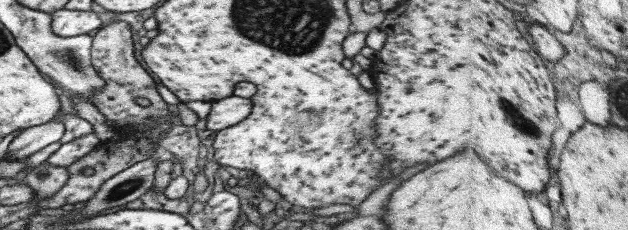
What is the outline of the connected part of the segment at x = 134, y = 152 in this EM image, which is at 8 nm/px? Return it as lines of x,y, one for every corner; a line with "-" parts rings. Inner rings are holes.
113,21
91,34
90,65
94,66
98,78
104,81
102,88
92,90
94,102
91,97
90,104
95,105
106,121
111,121
118,126
111,128
119,133
119,139
101,141
99,146
90,153
65,167
68,178
64,185
54,195
36,202
36,205
46,207
51,211
56,211
66,203
88,201
100,189
100,185
112,175
147,159
150,154
161,154
158,136
171,126
169,105
160,98
152,77
142,69
134,57
132,35
128,23
-
84,167
92,167
92,175
88,177
80,175

